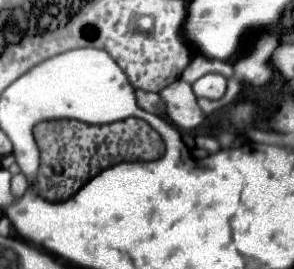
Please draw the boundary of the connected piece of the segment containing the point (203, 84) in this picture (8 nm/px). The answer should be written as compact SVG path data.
M206 74L194 82L194 94L208 100L220 100L226 92L226 78L222 74Z

